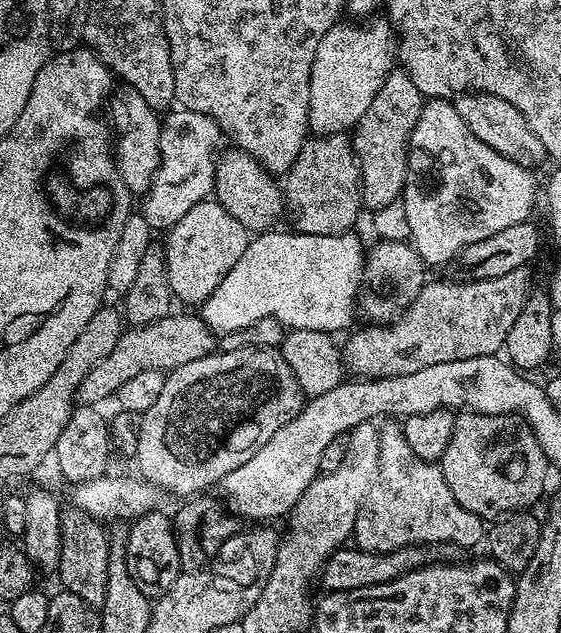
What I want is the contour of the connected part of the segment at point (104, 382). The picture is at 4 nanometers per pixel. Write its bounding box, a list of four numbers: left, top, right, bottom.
[79,315,218,406]

